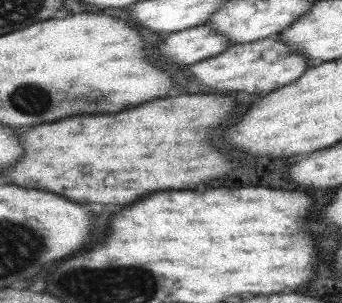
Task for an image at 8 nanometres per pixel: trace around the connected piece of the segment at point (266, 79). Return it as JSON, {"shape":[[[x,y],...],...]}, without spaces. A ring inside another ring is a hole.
{"shape":[[[273,36],[244,44],[231,44],[224,51],[188,66],[188,75],[194,83],[216,91],[246,91],[246,93],[270,93],[272,89],[291,84],[308,69],[306,57],[296,53],[282,38]]]}

